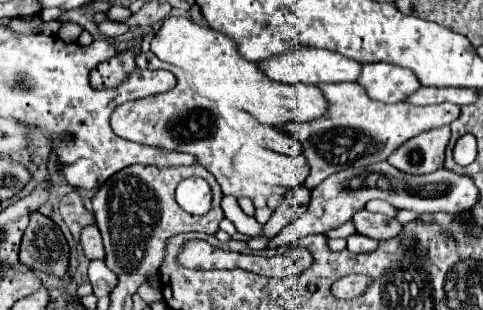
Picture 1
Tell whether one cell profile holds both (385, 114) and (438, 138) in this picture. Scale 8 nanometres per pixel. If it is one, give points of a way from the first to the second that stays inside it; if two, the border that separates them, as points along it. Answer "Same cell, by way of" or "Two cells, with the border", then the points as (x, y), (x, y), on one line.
Two cells, with the border (387, 161), (389, 156), (397, 148), (401, 147), (401, 144), (413, 139), (416, 135), (420, 135), (424, 131), (437, 129), (438, 127), (450, 126)

